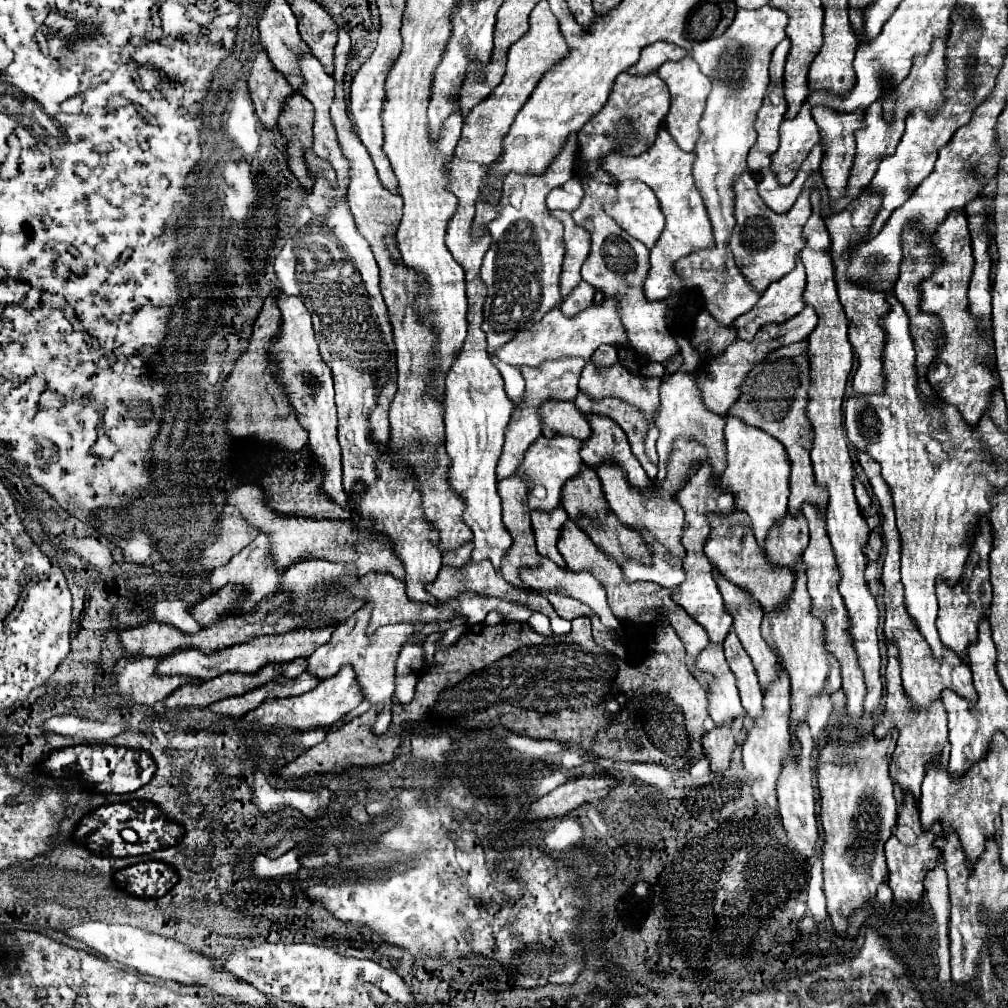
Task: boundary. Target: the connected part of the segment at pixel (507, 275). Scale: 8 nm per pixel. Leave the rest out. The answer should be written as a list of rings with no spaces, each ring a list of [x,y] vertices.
[[[576,135],[568,137],[558,159],[550,165],[544,177],[520,177],[510,175],[504,181],[502,189],[502,215],[498,215],[490,225],[492,245],[484,255],[480,277],[488,289],[484,301],[484,323],[482,329],[488,337],[488,355],[504,379],[504,387],[512,403],[518,407],[524,397],[524,377],[520,367],[506,365],[498,361],[494,351],[506,345],[518,331],[528,329],[532,323],[538,323],[550,309],[562,303],[560,295],[560,271],[564,259],[562,243],[562,223],[556,221],[546,209],[546,195],[566,183],[572,177],[572,163],[578,149]]]

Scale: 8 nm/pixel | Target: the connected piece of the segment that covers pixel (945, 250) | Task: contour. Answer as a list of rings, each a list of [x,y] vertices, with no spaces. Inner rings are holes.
[[[954,209],[946,215],[942,223],[938,223],[932,239],[932,247],[936,249],[934,271],[928,279],[920,283],[920,309],[922,313],[936,315],[942,321],[944,345],[938,349],[936,359],[930,363],[926,379],[936,393],[938,401],[954,405],[962,419],[976,427],[986,405],[990,403],[990,391],[994,387],[994,377],[990,369],[986,369],[986,359],[994,357],[992,343],[984,341],[984,335],[978,333],[974,321],[968,315],[968,283],[974,267],[974,257],[970,249],[970,231],[966,213],[962,209]]]

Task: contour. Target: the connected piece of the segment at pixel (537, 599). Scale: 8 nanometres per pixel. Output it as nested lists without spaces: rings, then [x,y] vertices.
[[[490,561],[466,563],[462,569],[442,567],[440,573],[438,573],[438,577],[436,577],[436,581],[434,581],[432,585],[428,585],[426,591],[430,591],[430,595],[434,595],[434,597],[436,597],[438,601],[442,601],[442,603],[450,601],[452,597],[460,597],[462,593],[468,593],[468,591],[472,591],[472,593],[476,593],[476,595],[482,595],[482,597],[498,597],[498,599],[506,599],[506,601],[512,601],[512,603],[520,603],[520,605],[530,607],[530,609],[536,611],[536,613],[546,615],[546,617],[550,619],[550,629],[552,629],[552,633],[556,633],[556,635],[570,633],[570,621],[564,621],[562,617],[558,617],[556,611],[552,609],[552,605],[550,605],[542,595],[538,595],[536,591],[534,591],[534,593],[526,593],[526,591],[522,591],[522,589],[518,589],[518,587],[512,587],[510,583],[504,581],[504,577],[502,577],[498,571],[490,565]]]

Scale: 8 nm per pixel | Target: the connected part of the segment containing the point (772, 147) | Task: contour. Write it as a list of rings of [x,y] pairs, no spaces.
[[[786,37],[784,41],[778,43],[778,47],[772,53],[770,85],[768,85],[764,103],[758,111],[758,119],[756,119],[758,141],[750,149],[750,155],[748,155],[748,169],[752,173],[760,173],[760,169],[770,167],[770,157],[780,145],[778,129],[788,109],[788,103],[784,97],[784,63],[786,63],[788,51],[790,51],[790,39]]]

